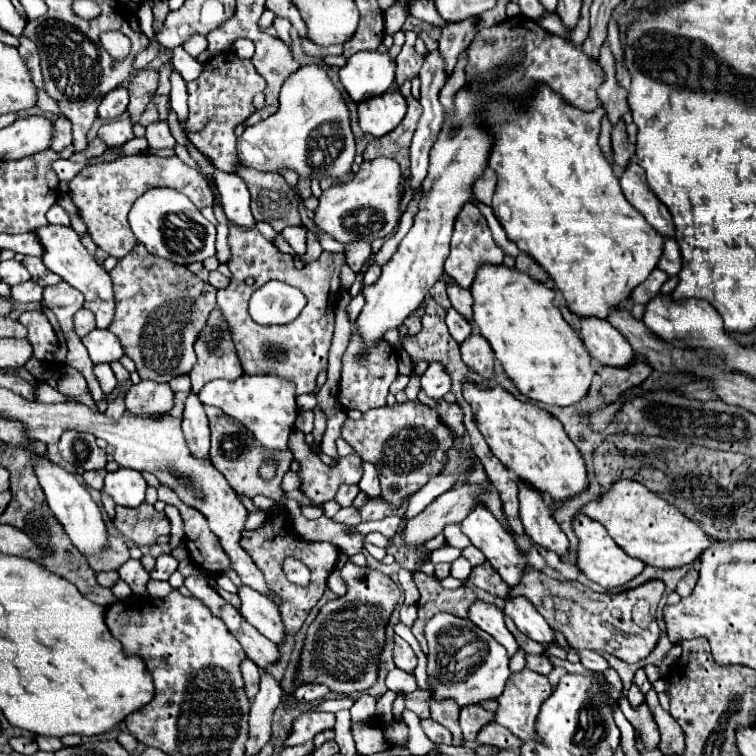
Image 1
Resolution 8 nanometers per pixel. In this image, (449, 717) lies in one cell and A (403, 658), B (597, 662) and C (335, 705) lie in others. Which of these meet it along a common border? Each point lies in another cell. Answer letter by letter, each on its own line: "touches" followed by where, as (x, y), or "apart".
A: apart
B: apart
C: apart

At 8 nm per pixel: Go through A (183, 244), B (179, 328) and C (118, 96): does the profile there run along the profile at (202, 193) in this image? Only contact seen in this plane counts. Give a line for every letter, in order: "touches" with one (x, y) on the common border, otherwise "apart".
A: touches (149, 189)
B: touches (130, 251)
C: apart

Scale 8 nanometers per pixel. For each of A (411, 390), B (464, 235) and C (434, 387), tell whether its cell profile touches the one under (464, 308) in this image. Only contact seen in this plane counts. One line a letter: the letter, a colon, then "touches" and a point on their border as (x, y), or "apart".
A: apart
B: touches (459, 283)
C: apart

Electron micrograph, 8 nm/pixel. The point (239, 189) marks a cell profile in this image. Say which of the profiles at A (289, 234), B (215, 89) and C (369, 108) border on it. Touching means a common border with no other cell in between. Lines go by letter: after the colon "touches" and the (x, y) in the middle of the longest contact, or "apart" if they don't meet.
A: apart
B: touches (221, 169)
C: apart

